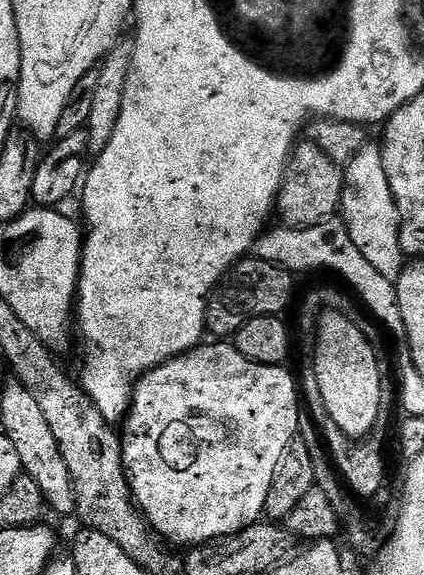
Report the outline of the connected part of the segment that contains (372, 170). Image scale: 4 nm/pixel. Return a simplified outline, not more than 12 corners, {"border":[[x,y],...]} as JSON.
{"border":[[380,148],[344,168],[341,220],[371,267],[405,263]]}

